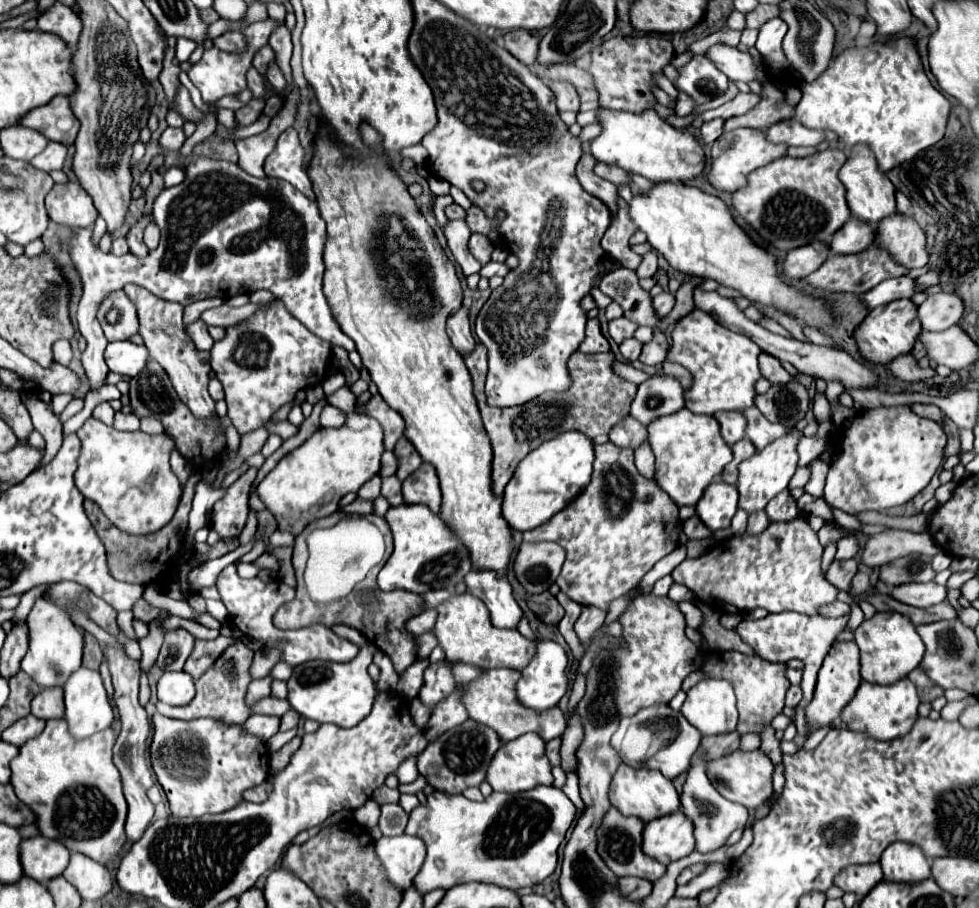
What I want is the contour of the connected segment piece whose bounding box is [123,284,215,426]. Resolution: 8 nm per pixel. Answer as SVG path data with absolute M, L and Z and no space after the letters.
M125 286L123 292L129 296L129 300L135 304L137 308L137 316L139 316L139 334L145 340L145 346L149 350L149 356L155 358L165 372L169 374L179 398L189 406L189 410L203 422L207 422L211 426L211 422L215 422L215 400L209 396L207 392L207 384L209 384L209 352L197 350L191 336L185 332L183 326L183 306L177 302L167 302L157 298L155 294L149 294L149 290L141 288L141 286Z

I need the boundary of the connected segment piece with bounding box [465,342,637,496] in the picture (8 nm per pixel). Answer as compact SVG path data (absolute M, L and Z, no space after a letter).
M477 342L475 350L465 356L465 364L473 378L473 394L477 398L483 426L487 430L487 436L491 438L493 494L503 496L503 488L513 476L517 464L531 452L531 438L533 438L533 448L569 430L577 430L589 438L595 438L599 434L609 434L609 430L625 414L629 414L629 406L635 398L637 386L613 374L611 370L613 360L615 360L613 352L585 354L585 352L575 350L567 362L567 370L571 376L569 390L565 390L563 394L541 394L541 398L533 398L533 402L527 402L525 406L497 408L497 406L487 404L487 398L483 392L485 376L487 376L487 350L485 346L481 346L481 342Z

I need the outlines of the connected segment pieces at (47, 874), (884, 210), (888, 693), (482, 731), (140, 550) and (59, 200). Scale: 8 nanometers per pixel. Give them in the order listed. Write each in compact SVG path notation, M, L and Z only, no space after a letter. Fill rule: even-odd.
M43 836L21 840L21 866L25 876L43 884L55 876L61 876L67 864L69 850L61 842Z
M861 146L857 154L847 156L847 162L839 170L839 178L847 188L847 204L851 208L851 216L855 216L857 220L877 224L881 218L895 214L895 186L891 184L887 174L881 174L877 170L877 160L873 158L873 154L869 154L869 150L865 150L865 146Z
M907 678L891 684L891 686L881 686L881 684L871 684L871 682L861 682L857 688L857 694L853 696L853 702L845 706L841 712L841 718L833 722L833 728L845 728L853 732L863 732L867 736L873 736L875 740L895 740L905 736L911 726L917 720L917 706L919 706L919 696Z
M469 718L461 726L455 726L453 730L441 734L441 738L429 742L429 746L417 758L417 768L419 774L427 778L427 784L435 790L447 794L461 794L463 790L479 786L485 780L485 772L499 746L501 740L497 738L497 732L493 728L481 726L481 722L473 722Z
M191 474L187 486L183 488L183 496L181 496L181 502L179 502L179 508L177 508L173 520L167 526L163 526L159 532L145 534L145 536L131 536L131 534L121 532L117 526L113 526L105 518L105 514L101 514L101 508L95 502L85 500L87 518L91 520L97 536L105 544L105 550L107 550L107 566L109 566L109 572L113 574L113 578L117 578L121 582L131 582L131 584L143 584L145 586L149 582L161 580L163 574L171 574L171 570L173 570L173 560L171 558L181 548L185 530L187 530L187 516L191 512L191 500L193 500L193 492L195 492L193 488L195 488L195 482L199 478L201 478L201 474ZM165 558L169 558L169 564L167 564Z
M79 182L55 184L53 190L45 198L49 218L71 230L89 228L97 218L97 210L93 206L91 196L81 188Z

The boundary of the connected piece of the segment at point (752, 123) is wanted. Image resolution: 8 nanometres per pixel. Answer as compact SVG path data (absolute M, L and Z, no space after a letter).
M765 84L761 102L755 108L751 108L747 114L725 120L725 130L749 126L749 128L757 128L757 130L765 132L765 130L769 130L769 126L773 126L781 120L793 118L793 110L795 110L795 106L787 104L783 90L779 90L773 84Z

